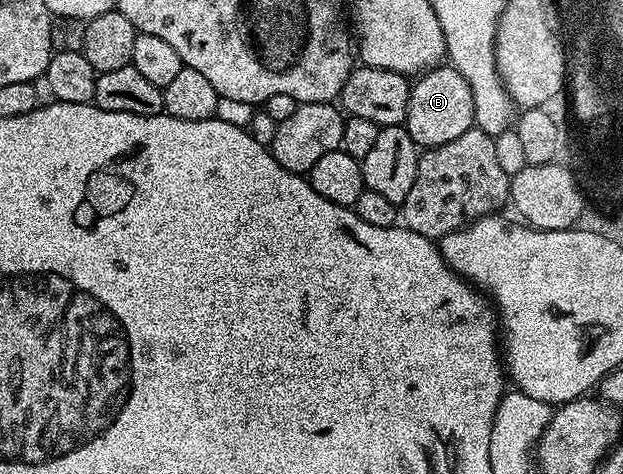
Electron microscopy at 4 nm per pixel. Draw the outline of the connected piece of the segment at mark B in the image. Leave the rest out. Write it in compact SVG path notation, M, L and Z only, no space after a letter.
M439 66L421 73L410 85L404 126L412 142L422 150L444 146L444 142L452 142L452 138L460 138L460 134L475 127L472 86L464 82L464 74L452 66Z

